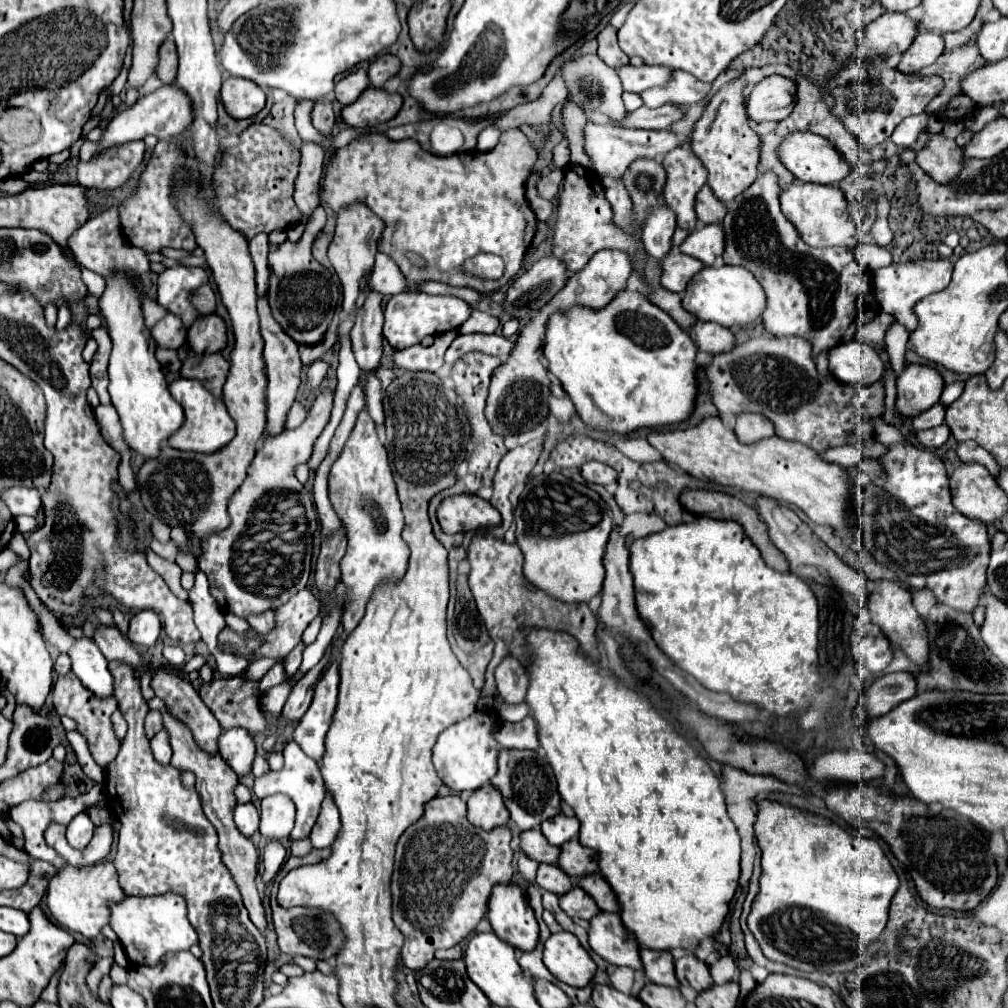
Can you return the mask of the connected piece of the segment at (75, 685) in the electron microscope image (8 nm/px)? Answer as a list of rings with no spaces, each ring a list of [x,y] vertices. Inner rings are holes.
[[[68,671],[66,675],[58,675],[58,681],[54,683],[54,689],[52,689],[52,697],[54,697],[54,709],[58,711],[58,715],[66,715],[76,721],[76,729],[86,737],[94,761],[106,767],[118,755],[118,749],[120,749],[120,741],[116,739],[114,729],[110,725],[110,715],[118,707],[118,701],[114,697],[106,697],[106,701],[102,701],[100,697],[94,697],[90,689],[86,689],[78,681],[78,677],[74,677],[72,671]]]

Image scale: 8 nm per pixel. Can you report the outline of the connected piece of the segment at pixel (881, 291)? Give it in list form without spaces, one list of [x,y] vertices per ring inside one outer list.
[[[936,259],[936,261],[914,261],[914,263],[890,263],[888,267],[880,267],[874,271],[872,283],[874,283],[874,295],[880,303],[880,307],[886,313],[892,313],[898,323],[902,323],[908,331],[914,331],[918,325],[918,317],[914,313],[914,305],[924,299],[930,293],[942,291],[948,287],[952,279],[952,261],[948,259]]]

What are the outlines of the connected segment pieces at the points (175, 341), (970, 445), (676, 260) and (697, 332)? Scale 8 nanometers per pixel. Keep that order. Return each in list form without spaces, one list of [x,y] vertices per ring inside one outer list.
[[[168,313],[162,321],[158,321],[158,325],[152,327],[152,337],[162,349],[180,349],[186,341],[186,333],[186,327],[174,313]]]
[[[964,441],[958,445],[958,457],[964,463],[980,463],[984,465],[994,477],[998,477],[998,473],[1002,471],[1002,467],[994,461],[994,457],[990,457],[990,453],[986,453],[986,449],[982,449],[980,445],[976,445],[974,441]]]
[[[672,251],[670,255],[666,255],[662,259],[660,283],[668,291],[682,293],[686,289],[688,281],[694,277],[694,273],[698,273],[700,269],[704,269],[702,261],[698,261],[690,255],[684,255],[682,251]]]
[[[698,321],[690,329],[690,337],[696,341],[700,351],[706,351],[710,355],[714,353],[726,353],[726,349],[734,349],[734,333],[718,323],[704,323]]]

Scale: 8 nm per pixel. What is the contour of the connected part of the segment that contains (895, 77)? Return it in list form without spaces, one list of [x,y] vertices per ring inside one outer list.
[[[852,57],[848,65],[836,71],[834,77],[828,81],[828,91],[834,97],[830,111],[858,139],[860,147],[864,151],[870,151],[872,147],[886,141],[902,119],[924,113],[926,105],[942,91],[942,87],[942,77],[904,75],[896,67],[890,67],[886,63],[886,57],[876,57],[874,61]]]

